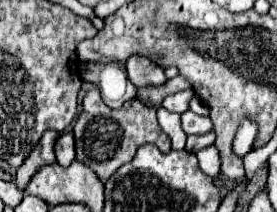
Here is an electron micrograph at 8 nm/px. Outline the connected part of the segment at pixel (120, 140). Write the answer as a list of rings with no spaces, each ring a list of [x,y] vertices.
[[[92,87],[84,97],[82,113],[74,125],[74,137],[76,137],[76,159],[88,165],[100,177],[102,183],[106,183],[114,171],[118,171],[124,163],[128,163],[138,151],[138,147],[144,143],[156,145],[162,153],[168,153],[172,149],[168,135],[160,129],[156,121],[156,107],[146,105],[138,99],[130,99],[120,109],[110,109],[100,99],[100,91],[96,87]]]

